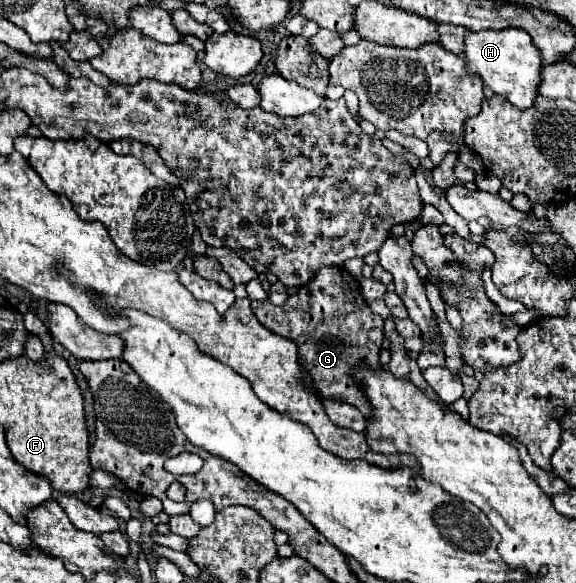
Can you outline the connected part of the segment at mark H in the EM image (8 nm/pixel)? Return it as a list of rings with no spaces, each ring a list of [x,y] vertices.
[[[521,28],[467,32],[465,36],[465,60],[467,70],[479,74],[495,94],[505,96],[519,110],[527,110],[535,104],[537,88],[541,84],[541,54],[529,34]]]

